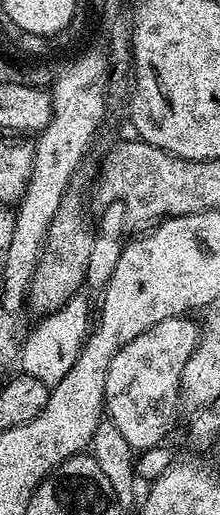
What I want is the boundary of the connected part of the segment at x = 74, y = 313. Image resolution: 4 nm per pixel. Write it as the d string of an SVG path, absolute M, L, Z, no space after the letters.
M76 293L66 304L57 310L43 315L36 327L27 331L24 347L20 350L19 369L25 374L34 376L34 380L42 380L49 388L58 384L70 368L74 368L74 360L78 360L80 350L90 329L90 314L88 318L88 302L83 293Z

